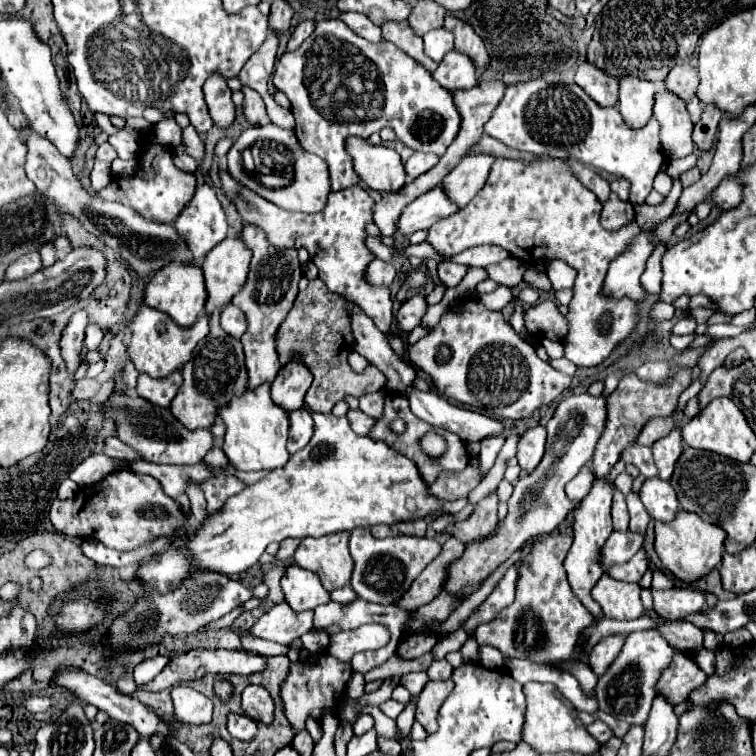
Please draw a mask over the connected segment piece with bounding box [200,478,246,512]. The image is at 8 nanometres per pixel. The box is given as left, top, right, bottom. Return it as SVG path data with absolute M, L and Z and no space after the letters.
M232 478L232 480L204 480L200 486L202 486L204 494L206 494L208 512L214 512L216 508L220 508L220 504L224 504L224 500L228 500L228 496L234 496L246 484Z

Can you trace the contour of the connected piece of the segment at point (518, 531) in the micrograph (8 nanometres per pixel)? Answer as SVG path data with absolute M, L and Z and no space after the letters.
M572 394L558 404L554 416L546 424L548 440L546 440L544 460L536 466L536 470L532 470L530 474L526 474L516 482L514 494L508 500L508 514L498 524L498 530L488 538L466 544L464 554L448 566L448 578L442 588L444 592L452 596L460 596L462 600L468 598L484 584L484 580L502 562L506 562L528 540L550 534L560 526L560 522L564 522L568 514L572 514L578 508L580 504L578 500L566 498L565 486L580 472L584 464L588 464L588 460L592 460L596 440L604 430L604 420L606 420L604 402L606 402L604 396Z

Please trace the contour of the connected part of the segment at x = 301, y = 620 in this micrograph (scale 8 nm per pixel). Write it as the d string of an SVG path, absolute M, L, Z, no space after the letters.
M282 602L264 612L258 622L248 630L248 634L278 644L290 644L308 630L312 630L312 612L296 614L286 602Z

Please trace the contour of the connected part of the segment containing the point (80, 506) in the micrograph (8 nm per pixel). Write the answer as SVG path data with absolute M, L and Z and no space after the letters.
M122 468L98 482L94 494L76 494L66 500L56 498L50 508L50 522L64 536L98 540L115 550L132 550L148 540L156 540L156 536L170 536L184 522L184 514L170 496L164 496L158 480Z

